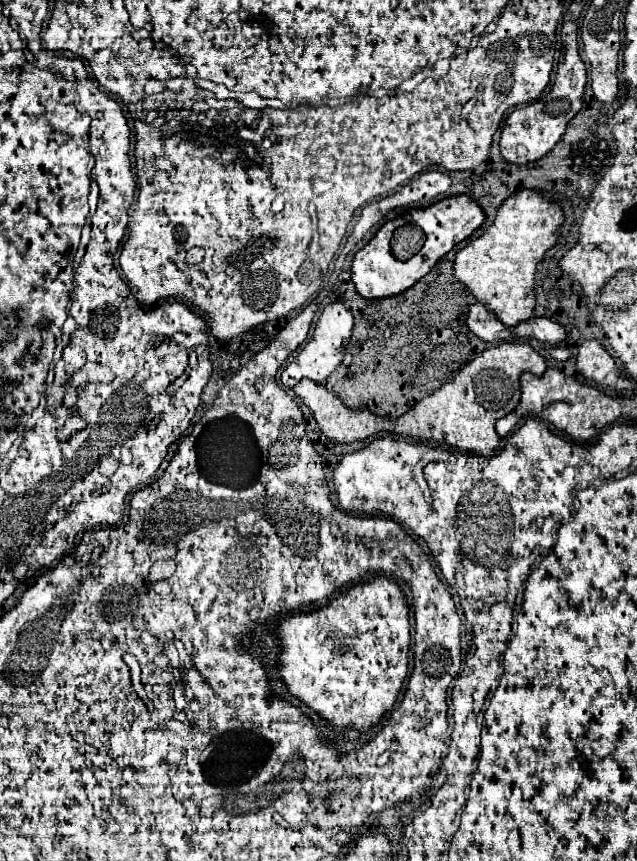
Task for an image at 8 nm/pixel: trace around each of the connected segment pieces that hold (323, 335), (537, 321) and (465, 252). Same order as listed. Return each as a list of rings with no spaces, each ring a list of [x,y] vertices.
[[[340,301],[326,305],[320,319],[318,319],[318,323],[316,323],[316,327],[314,327],[312,339],[304,345],[304,349],[282,371],[282,383],[286,387],[294,387],[304,377],[308,377],[316,383],[324,381],[342,363],[344,353],[346,353],[346,345],[348,345],[350,335],[352,335],[352,327],[354,327],[354,317]]]
[[[532,317],[530,335],[536,337],[538,341],[548,341],[548,343],[560,343],[566,339],[564,327],[546,317]]]
[[[524,189],[508,197],[498,209],[494,225],[456,253],[454,277],[464,283],[478,301],[488,303],[504,325],[514,327],[530,319],[536,305],[534,279],[538,263],[546,251],[556,245],[564,219],[562,207],[548,201],[538,189]]]

